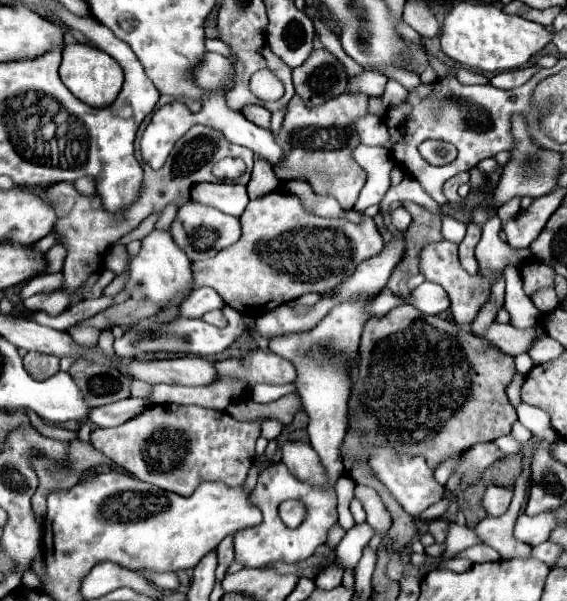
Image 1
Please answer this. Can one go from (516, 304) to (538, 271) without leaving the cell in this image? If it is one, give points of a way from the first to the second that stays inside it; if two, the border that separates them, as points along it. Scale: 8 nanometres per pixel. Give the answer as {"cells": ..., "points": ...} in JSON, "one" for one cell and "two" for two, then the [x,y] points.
{"cells":"two","points":[[518,267],[519,274],[521,275],[523,290],[525,291],[525,294],[527,294],[527,296],[531,297]]}

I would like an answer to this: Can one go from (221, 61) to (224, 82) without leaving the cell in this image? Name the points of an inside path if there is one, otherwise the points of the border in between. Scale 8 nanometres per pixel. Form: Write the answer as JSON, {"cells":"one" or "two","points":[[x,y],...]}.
{"cells":"one","points":[[221,72]]}

